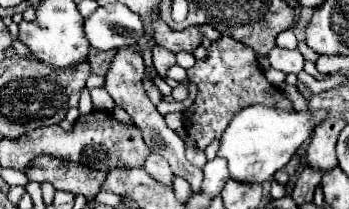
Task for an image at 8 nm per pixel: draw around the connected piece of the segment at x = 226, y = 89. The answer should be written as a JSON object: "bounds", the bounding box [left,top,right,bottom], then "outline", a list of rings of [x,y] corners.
{"bounds":[183,36,291,150],"outline":[[[227,36],[211,42],[211,46],[207,48],[207,56],[203,60],[197,60],[195,66],[187,70],[187,76],[191,82],[197,84],[199,94],[191,108],[183,112],[183,122],[185,132],[195,138],[199,150],[205,150],[205,146],[217,140],[223,134],[225,126],[231,122],[231,118],[243,108],[263,104],[275,110],[291,110],[291,102],[283,96],[283,92],[267,82],[253,50]]]}

